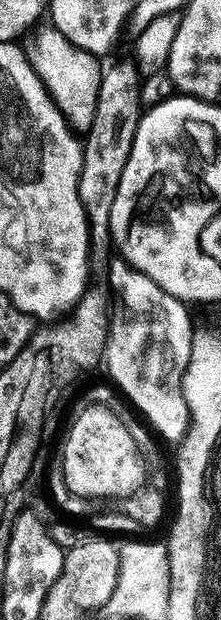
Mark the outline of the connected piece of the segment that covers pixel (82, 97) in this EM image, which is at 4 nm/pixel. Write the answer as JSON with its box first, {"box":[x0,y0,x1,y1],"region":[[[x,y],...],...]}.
{"box":[31,25,103,132],"region":[[[45,25],[36,31],[37,43],[33,46],[33,54],[31,50],[33,71],[41,77],[41,82],[49,91],[50,98],[60,108],[66,123],[72,129],[74,126],[75,129],[81,130],[80,132],[88,132],[95,120],[95,104],[99,96],[103,66],[97,63],[98,55],[90,54],[88,50],[80,50],[68,42],[56,26]]]}

